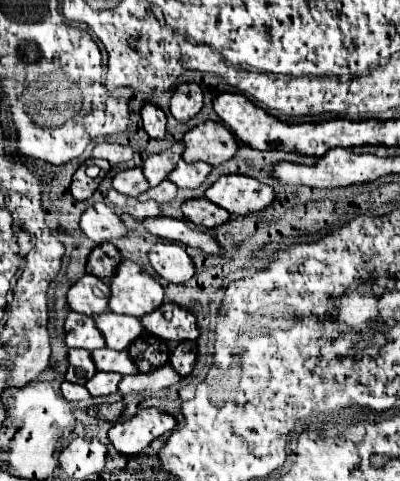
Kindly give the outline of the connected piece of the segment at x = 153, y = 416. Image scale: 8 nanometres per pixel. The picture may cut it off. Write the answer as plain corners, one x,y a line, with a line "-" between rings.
142,409
132,419
116,423
108,437
112,445
124,455
136,455
156,437
172,431
176,419
160,409

